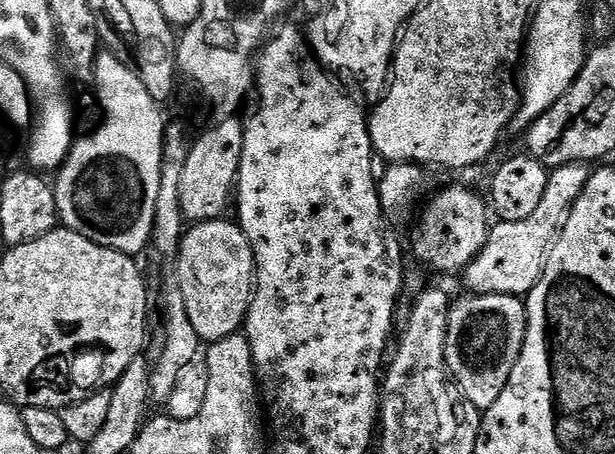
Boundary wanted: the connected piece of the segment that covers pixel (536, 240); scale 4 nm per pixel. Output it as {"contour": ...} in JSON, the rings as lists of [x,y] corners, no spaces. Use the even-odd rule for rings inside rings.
{"contour":[[[584,162],[551,169],[546,182],[546,194],[542,194],[542,203],[538,210],[534,210],[534,214],[530,214],[530,218],[522,222],[502,220],[491,225],[486,246],[482,246],[478,258],[474,258],[474,262],[470,262],[470,266],[462,273],[463,291],[474,296],[502,294],[527,297],[528,292],[534,290],[538,278],[542,278],[548,251],[556,243],[556,237],[568,220],[578,194],[582,194],[589,175],[589,165]]]}

